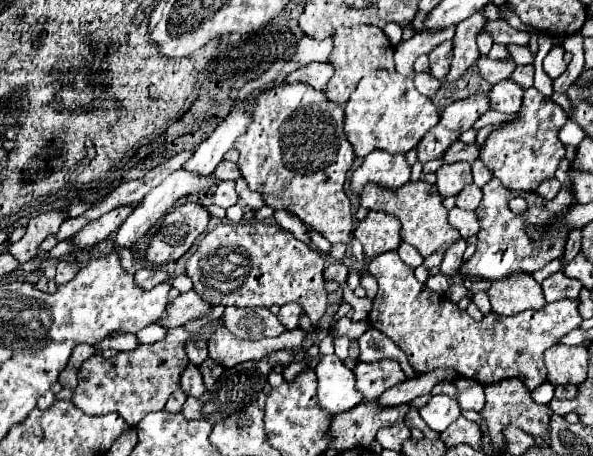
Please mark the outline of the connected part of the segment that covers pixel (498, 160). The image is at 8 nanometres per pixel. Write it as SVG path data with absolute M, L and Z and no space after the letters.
M529 87L525 89L521 117L493 131L481 147L479 159L491 169L493 177L497 177L507 189L535 191L543 179L555 177L555 169L559 161L565 157L565 147L557 137L565 121L567 115L557 103L547 101L535 87Z

